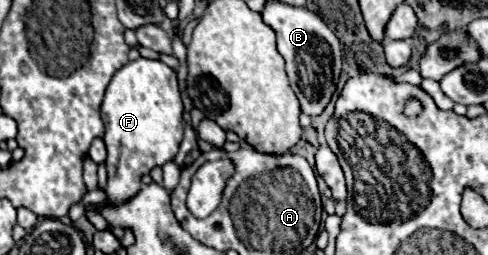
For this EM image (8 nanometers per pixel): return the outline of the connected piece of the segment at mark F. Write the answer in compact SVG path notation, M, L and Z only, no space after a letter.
M144 57L130 61L112 77L100 109L106 125L104 143L108 149L106 193L110 201L124 203L138 193L142 175L150 173L156 165L162 167L172 161L178 153L184 133L184 105L178 91L176 71L162 61L150 61Z

